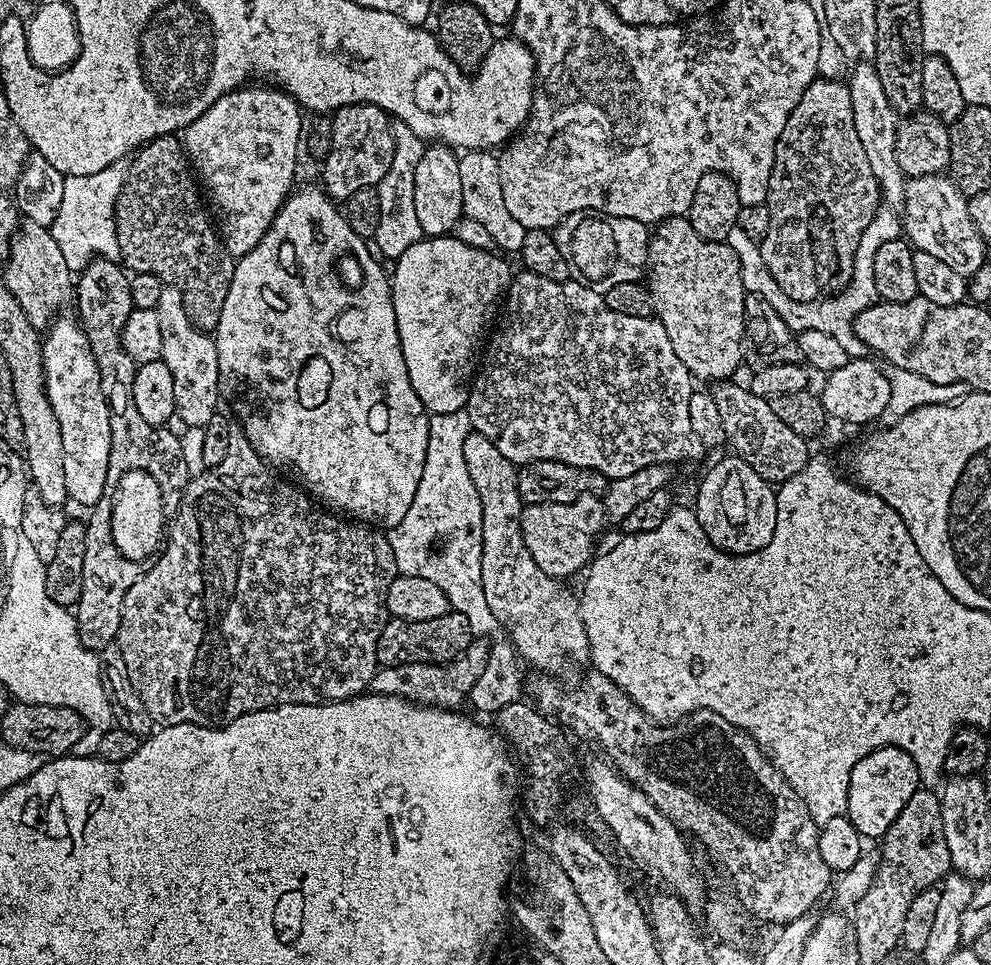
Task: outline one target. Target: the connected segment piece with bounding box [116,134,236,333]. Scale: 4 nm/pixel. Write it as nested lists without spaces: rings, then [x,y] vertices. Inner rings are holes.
[[[176,134],[154,138],[131,157],[130,163],[127,165],[124,185],[116,203],[119,259],[129,273],[154,274],[165,286],[177,288],[193,322],[203,332],[211,333],[218,326],[222,302],[226,302],[236,265],[234,257],[220,241],[217,229],[208,225],[208,216],[204,213],[205,201],[198,191],[198,180],[190,167],[188,153],[184,151],[184,141]]]

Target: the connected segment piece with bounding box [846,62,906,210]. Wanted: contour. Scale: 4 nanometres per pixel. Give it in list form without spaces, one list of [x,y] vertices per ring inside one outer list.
[[[860,62],[847,77],[850,90],[850,106],[854,114],[854,130],[862,142],[862,150],[870,162],[870,170],[874,170],[874,178],[880,187],[883,203],[897,210],[904,206],[904,186],[906,177],[902,166],[898,166],[898,154],[894,154],[898,113],[890,106],[890,98],[886,98],[886,90],[882,90],[882,82],[878,82],[875,63]]]

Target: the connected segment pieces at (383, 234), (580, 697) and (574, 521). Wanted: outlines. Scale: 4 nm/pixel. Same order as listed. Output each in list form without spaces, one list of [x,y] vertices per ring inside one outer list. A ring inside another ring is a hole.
[[[399,122],[393,123],[394,134],[394,162],[390,162],[390,170],[386,170],[386,178],[382,178],[377,187],[381,204],[381,221],[374,239],[374,245],[384,256],[395,258],[401,256],[410,246],[414,246],[422,238],[418,218],[414,215],[414,169],[426,147],[425,141],[420,139],[414,130]]]
[[[595,670],[589,673],[573,692],[567,692],[556,681],[559,679],[544,678],[546,680],[536,688],[536,708],[545,716],[555,718],[565,729],[573,728],[582,739],[600,744],[608,763],[646,794],[670,823],[681,833],[696,836],[697,842],[732,879],[736,887],[735,899],[745,907],[749,916],[783,926],[794,922],[794,918],[809,915],[813,911],[811,908],[827,892],[829,895],[834,884],[834,873],[826,862],[822,862],[822,854],[818,854],[820,829],[814,818],[810,818],[806,802],[802,802],[788,779],[772,765],[751,736],[709,708],[699,708],[683,720],[665,726],[647,716],[621,688],[610,682],[610,678]]]
[[[583,496],[578,502],[565,504],[524,504],[520,514],[520,529],[522,538],[526,542],[526,550],[538,562],[538,567],[548,576],[568,578],[575,572],[583,573],[593,559],[592,543],[596,540],[596,519],[601,519],[602,504],[595,496]]]

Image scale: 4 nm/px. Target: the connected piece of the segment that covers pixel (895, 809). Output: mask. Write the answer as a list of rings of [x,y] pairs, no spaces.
[[[901,748],[874,750],[866,754],[866,758],[862,758],[862,762],[858,762],[858,766],[854,766],[850,774],[846,813],[848,821],[860,831],[861,837],[883,837],[898,814],[902,814],[902,806],[910,802],[910,798],[920,787],[920,775],[910,754],[906,754]]]

